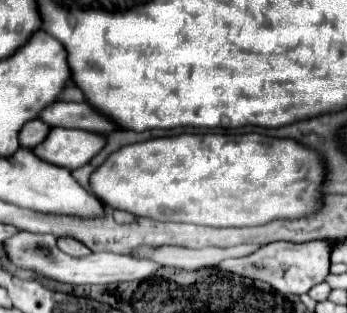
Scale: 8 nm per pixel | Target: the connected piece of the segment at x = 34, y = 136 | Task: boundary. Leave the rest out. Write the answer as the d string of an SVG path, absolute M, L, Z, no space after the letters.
M35 118L35 120L31 120L31 122L27 122L27 124L23 126L23 130L21 130L21 134L19 134L19 144L21 144L21 146L31 146L31 148L35 148L37 144L41 144L41 142L47 138L49 130L51 130L49 124L39 122L39 118Z

